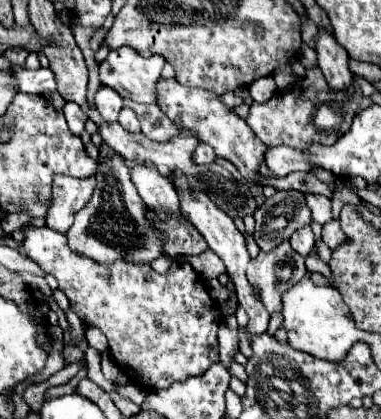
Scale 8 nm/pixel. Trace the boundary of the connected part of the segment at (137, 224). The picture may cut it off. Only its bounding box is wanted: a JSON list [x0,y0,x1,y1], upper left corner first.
[67,144,165,264]

